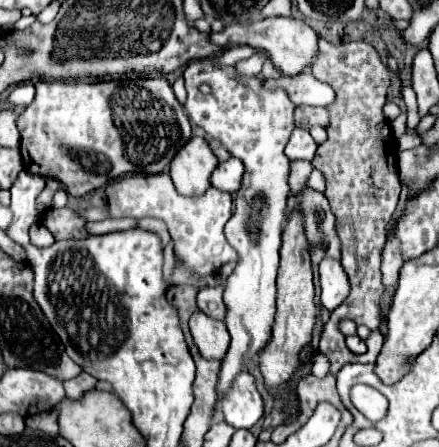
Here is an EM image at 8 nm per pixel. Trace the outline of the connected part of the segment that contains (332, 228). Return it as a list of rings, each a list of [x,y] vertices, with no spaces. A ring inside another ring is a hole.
[[[306,190],[302,196],[288,200],[288,212],[302,210],[308,242],[312,246],[312,264],[318,266],[324,256],[340,260],[340,238],[336,234],[336,218],[324,194]]]

